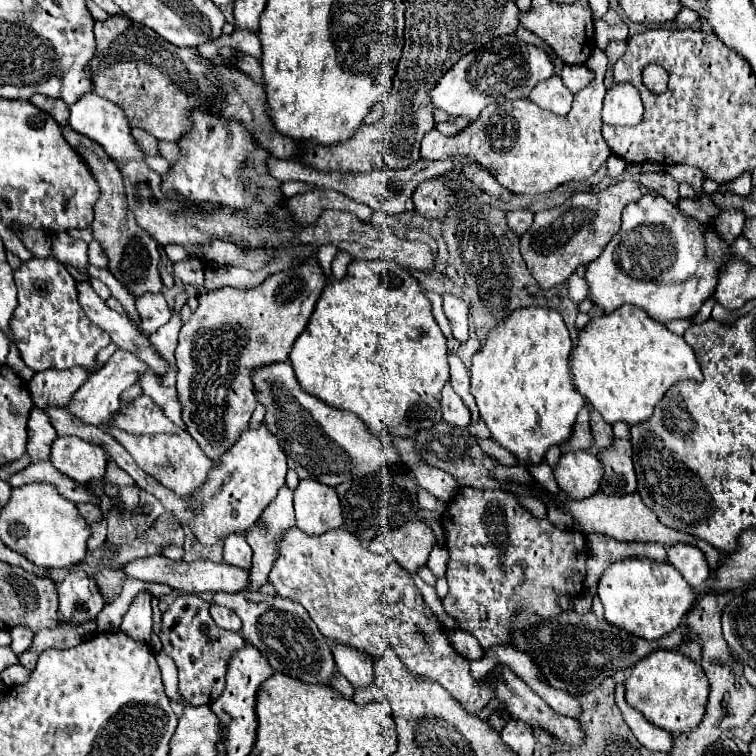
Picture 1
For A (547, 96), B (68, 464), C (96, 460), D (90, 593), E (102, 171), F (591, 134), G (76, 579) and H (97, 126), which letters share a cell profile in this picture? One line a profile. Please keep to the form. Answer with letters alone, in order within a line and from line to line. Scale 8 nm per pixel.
A
B C
D G
E
F
H

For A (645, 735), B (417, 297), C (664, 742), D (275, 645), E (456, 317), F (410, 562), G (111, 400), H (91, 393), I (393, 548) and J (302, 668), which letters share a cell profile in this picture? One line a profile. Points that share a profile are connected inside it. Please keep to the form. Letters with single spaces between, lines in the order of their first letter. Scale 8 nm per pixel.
A C
B
D J
E
F I
G H

